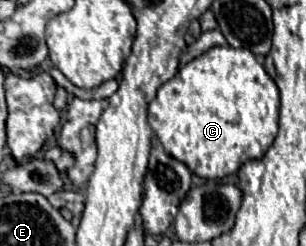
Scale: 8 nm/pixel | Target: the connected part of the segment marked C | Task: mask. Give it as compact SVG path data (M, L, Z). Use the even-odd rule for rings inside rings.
M213 47L201 57L179 67L177 75L163 83L157 97L149 103L149 125L163 143L165 151L185 163L203 179L223 179L239 171L247 159L261 159L271 147L279 119L279 89L263 65L247 49Z

